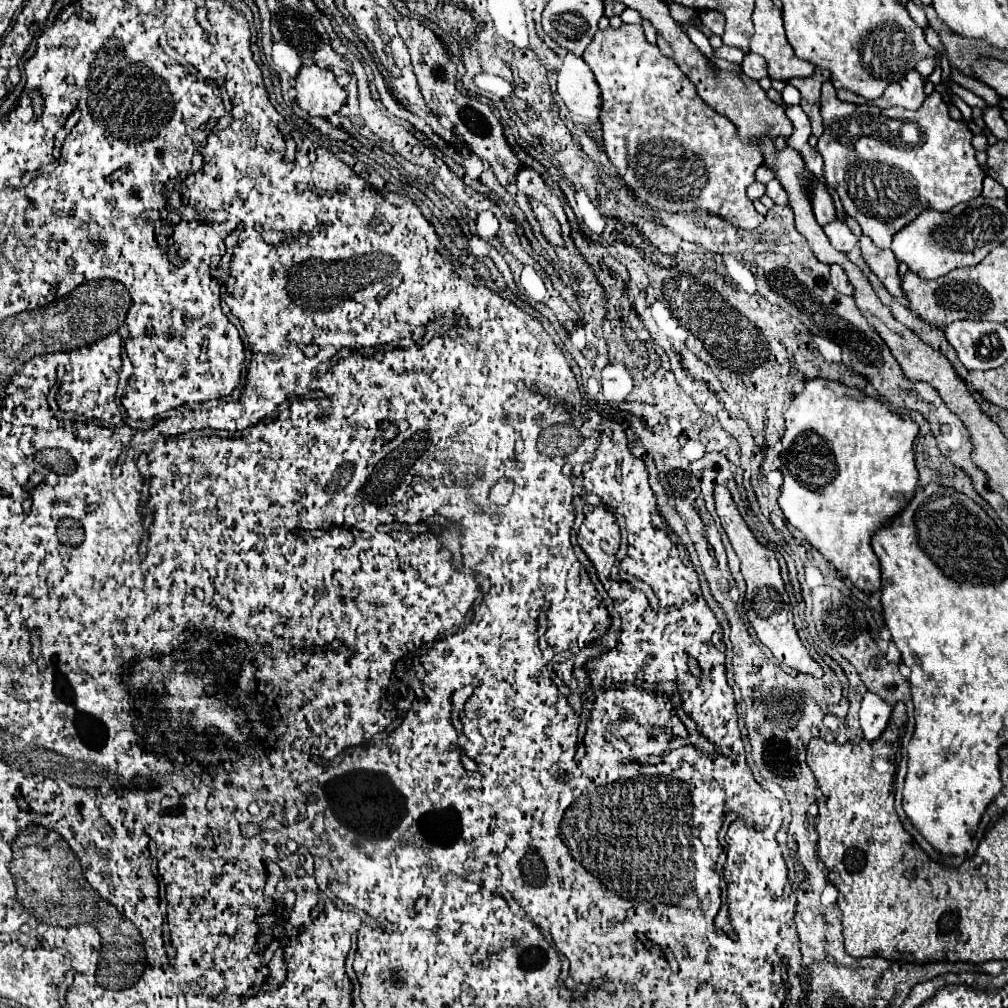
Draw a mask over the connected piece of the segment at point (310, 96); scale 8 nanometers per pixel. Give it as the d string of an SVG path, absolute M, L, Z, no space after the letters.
M304 65L296 77L296 101L312 117L330 117L340 111L346 103L346 89L336 83L330 69L320 69L318 65Z

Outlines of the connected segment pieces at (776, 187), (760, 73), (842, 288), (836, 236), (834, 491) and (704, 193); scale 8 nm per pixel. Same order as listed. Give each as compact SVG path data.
M770 181L768 183L768 189L766 189L766 195L776 203L776 205L788 205L788 195L784 191L784 187L780 185L780 181Z
M746 53L746 55L744 55L744 61L742 61L742 67L744 67L744 71L746 71L752 79L762 79L762 77L768 77L766 63L764 63L764 59L760 59L760 55Z
M832 265L832 285L842 295L852 295L854 287L848 283L848 277L844 275L844 269L840 265Z
M842 221L826 223L826 225L824 225L824 233L828 235L830 243L832 243L838 251L844 251L844 253L848 253L850 249L854 249L856 243L858 243L856 235L854 235L854 233L850 231L850 227L848 227L846 223L842 223Z
M820 377L804 381L802 391L788 403L784 419L786 433L782 437L780 451L780 471L784 483L780 487L778 505L806 503L804 507L790 507L790 523L804 533L810 545L834 563L840 575L846 575L860 591L876 593L880 589L880 563L870 541L874 531L890 521L890 517L898 515L898 511L902 511L916 493L918 471L914 465L912 441L918 435L918 423L902 419L882 401L856 387Z
M622 25L620 29L608 27L606 31L596 31L590 47L582 57L590 65L602 89L600 121L604 131L604 149L610 153L616 151L614 147L622 147L622 143L626 143L628 155L608 157L612 165L618 167L626 187L630 187L642 203L666 211L674 211L674 203L678 201L682 205L686 203L690 209L704 207L742 229L756 229L764 221L764 217L746 197L746 187L756 181L754 173L764 163L760 147L742 143L734 123L730 123L726 115L716 113L700 99L694 83L680 71L674 59L662 55L656 45L644 39L640 25Z

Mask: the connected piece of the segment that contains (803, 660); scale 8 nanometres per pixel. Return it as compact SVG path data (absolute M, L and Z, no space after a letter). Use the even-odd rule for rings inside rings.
M718 485L716 491L714 491L714 499L716 499L716 511L722 519L722 527L736 551L736 555L740 557L742 561L742 575L746 579L746 601L744 601L744 611L746 611L746 617L750 621L750 625L754 627L758 639L772 651L772 655L792 667L792 669L798 669L802 673L810 673L814 677L822 677L824 671L822 667L810 657L808 649L802 645L802 641L798 639L798 633L794 629L794 621L792 621L792 605L790 605L790 597L788 593L784 591L784 581L782 581L782 575L780 575L780 565L776 561L776 555L766 549L762 543L756 541L754 533L750 531L750 527L746 525L746 521L742 519L740 511L736 509L736 503L728 491L728 487L724 485ZM772 581L776 581L776 587L772 585Z

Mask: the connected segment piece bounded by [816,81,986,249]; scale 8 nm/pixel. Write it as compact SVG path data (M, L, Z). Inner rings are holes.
M830 81L822 87L822 117L824 117L824 133L818 139L816 149L824 157L824 177L828 187L832 187L846 209L846 213L858 221L862 233L876 243L880 249L890 249L892 235L906 227L920 211L936 209L950 211L954 205L962 201L976 199L982 193L984 173L974 157L972 133L966 121L956 121L950 117L942 95L934 91L920 109L908 111L904 107L878 109L868 105L844 103L836 97L836 89Z

